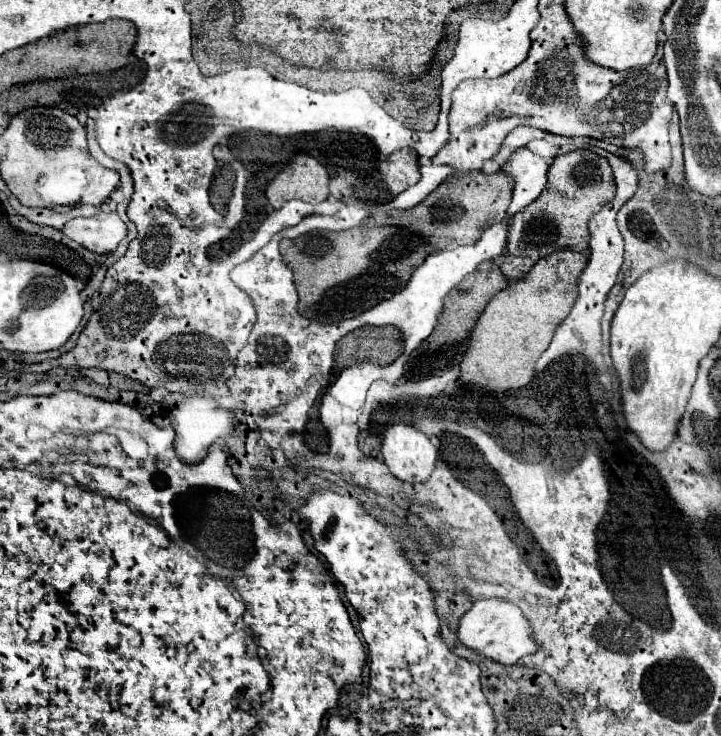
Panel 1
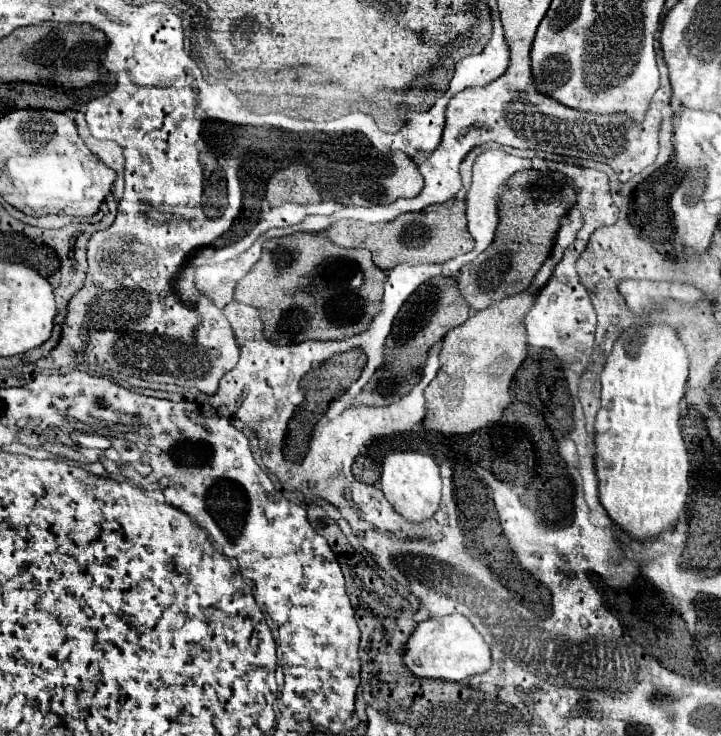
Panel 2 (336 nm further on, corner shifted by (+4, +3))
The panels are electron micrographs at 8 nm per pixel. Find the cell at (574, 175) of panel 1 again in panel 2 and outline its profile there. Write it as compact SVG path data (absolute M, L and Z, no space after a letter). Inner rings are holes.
M530 168L506 180L498 200L498 226L494 242L476 260L464 264L460 268L460 276L456 278L458 290L472 310L484 310L494 302L524 292L532 284L532 278L550 256L560 228L560 218L574 206L574 200L576 192L570 180L558 172L540 172Z

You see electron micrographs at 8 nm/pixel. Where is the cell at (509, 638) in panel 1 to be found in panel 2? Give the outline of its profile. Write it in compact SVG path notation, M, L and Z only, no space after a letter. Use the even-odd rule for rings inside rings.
M452 614L420 622L406 642L402 662L416 678L462 682L490 668L490 646L484 642L484 638L478 634L468 618L464 618L462 614Z

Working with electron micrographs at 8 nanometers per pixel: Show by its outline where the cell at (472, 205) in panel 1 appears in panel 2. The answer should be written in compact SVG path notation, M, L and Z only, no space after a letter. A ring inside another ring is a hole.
M454 198L448 200L446 204L436 204L436 206L420 210L420 212L402 214L402 216L398 216L386 224L364 224L364 222L354 222L354 220L340 220L326 230L326 236L332 244L342 246L342 248L366 248L366 250L370 250L372 260L374 260L374 264L378 264L380 270L390 270L398 264L410 264L410 266L442 264L442 262L452 260L454 256L466 254L474 248L474 240L470 238L470 234L466 230L466 204L462 200L454 200Z

